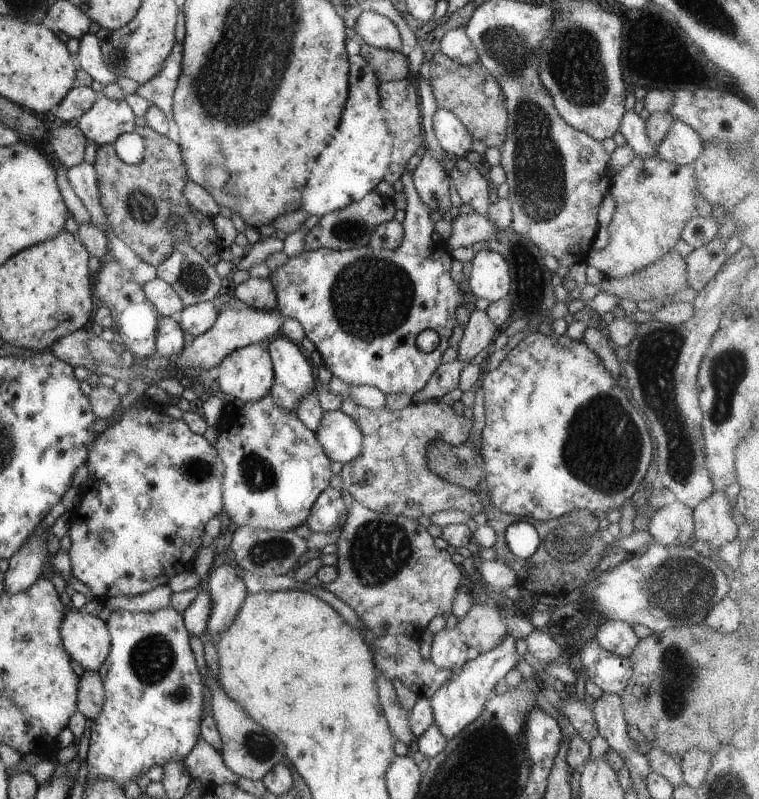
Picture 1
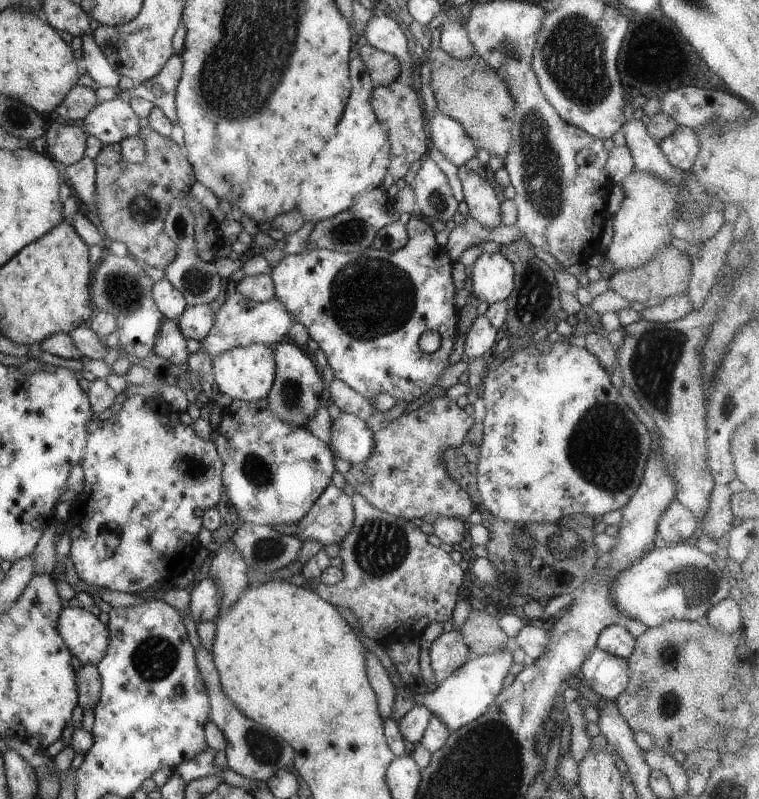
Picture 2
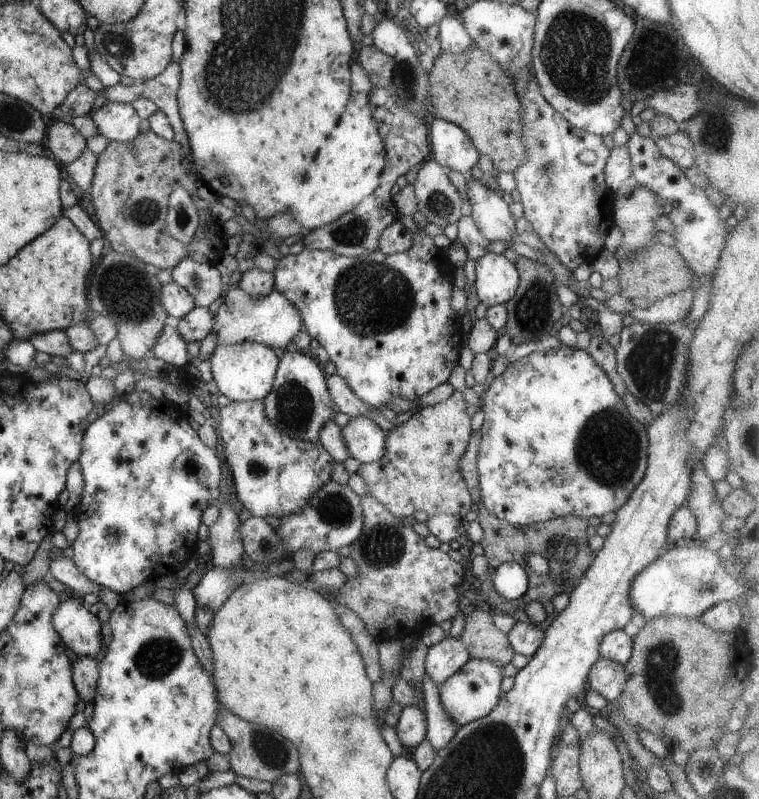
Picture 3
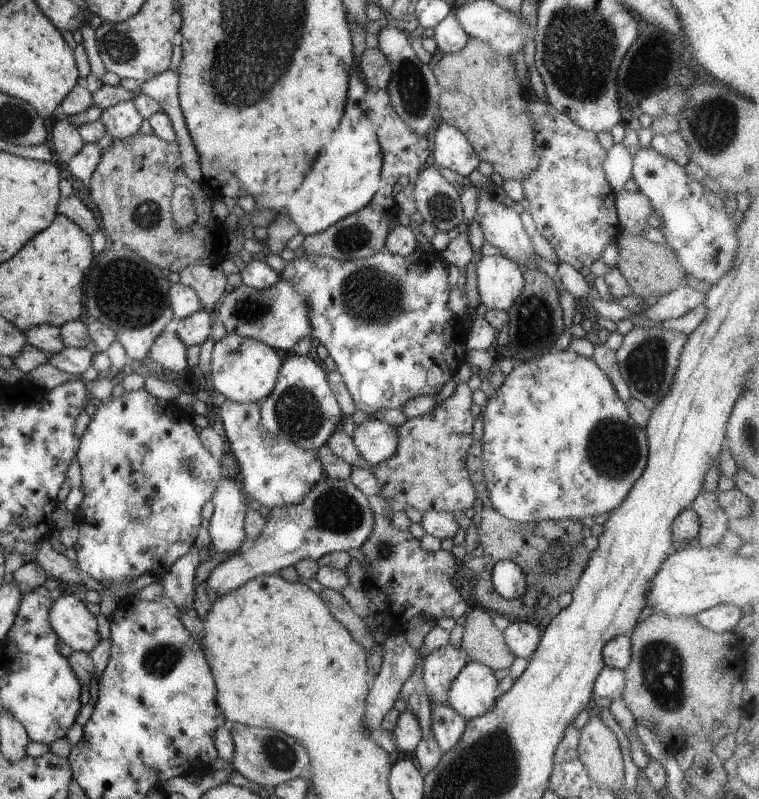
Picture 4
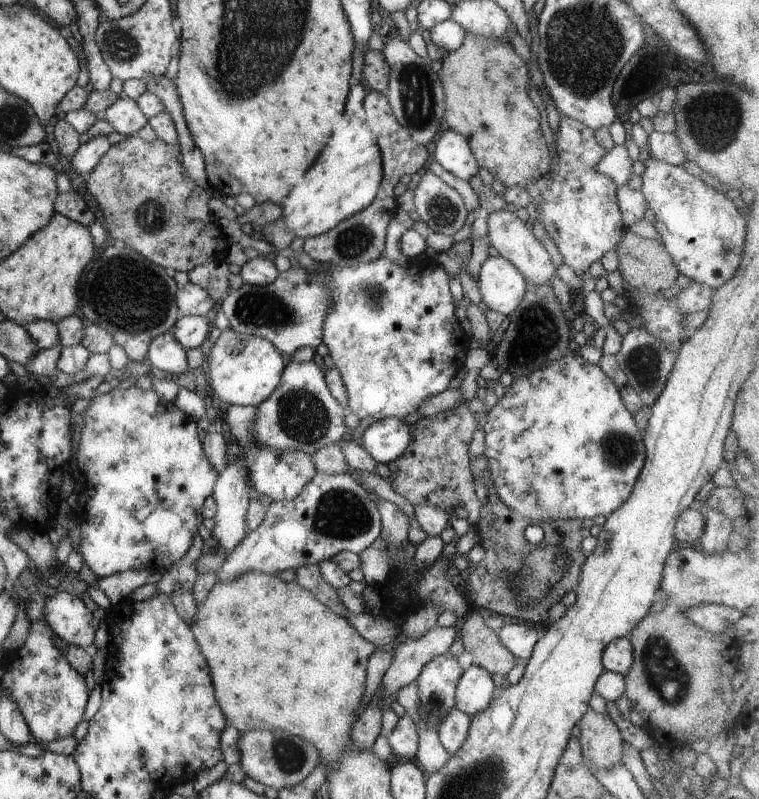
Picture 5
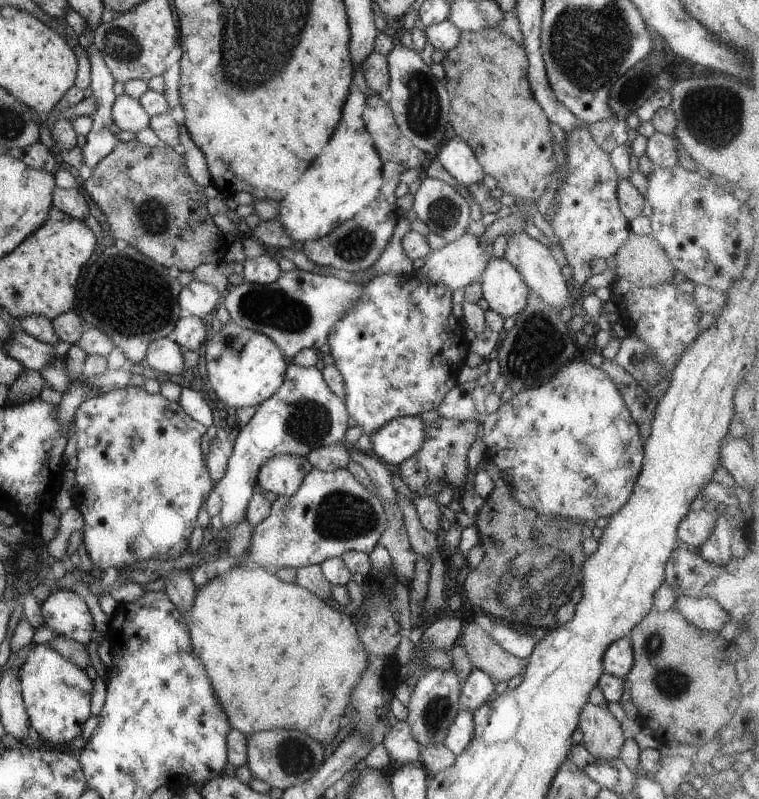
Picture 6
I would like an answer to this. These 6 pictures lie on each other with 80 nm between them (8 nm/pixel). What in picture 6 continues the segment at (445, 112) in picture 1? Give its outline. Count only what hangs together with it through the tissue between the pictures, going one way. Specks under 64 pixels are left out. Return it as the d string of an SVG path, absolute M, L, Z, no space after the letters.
M458 135L445 140L436 154L436 159L450 176L466 187L482 181L485 174L470 145Z

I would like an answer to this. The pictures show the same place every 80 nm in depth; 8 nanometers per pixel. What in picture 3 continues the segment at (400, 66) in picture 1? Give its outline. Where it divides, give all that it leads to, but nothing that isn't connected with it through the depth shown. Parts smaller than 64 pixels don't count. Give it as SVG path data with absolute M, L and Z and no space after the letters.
M374 45L362 47L357 62L366 71L374 87L389 87L393 84L395 60Z

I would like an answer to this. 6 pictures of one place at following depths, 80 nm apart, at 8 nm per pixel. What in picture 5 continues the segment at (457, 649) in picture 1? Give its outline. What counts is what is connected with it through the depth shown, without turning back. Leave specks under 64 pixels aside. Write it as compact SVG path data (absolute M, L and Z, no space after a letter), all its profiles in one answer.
M448 652L427 662L415 680L423 717L436 730L442 718L454 706L455 690L462 673L458 658Z

